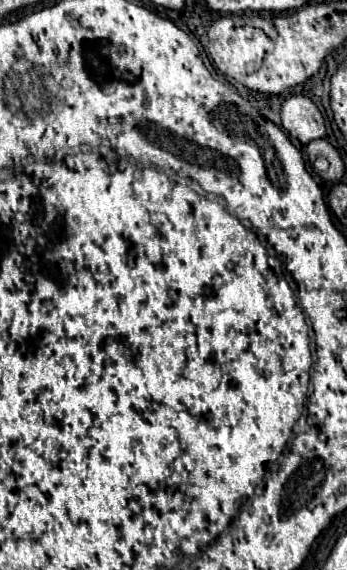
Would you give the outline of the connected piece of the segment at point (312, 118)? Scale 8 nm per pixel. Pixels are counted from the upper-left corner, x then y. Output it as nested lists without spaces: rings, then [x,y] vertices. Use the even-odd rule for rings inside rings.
[[[291,96],[281,106],[281,124],[291,138],[303,146],[325,136],[325,122],[313,100],[305,96]]]

